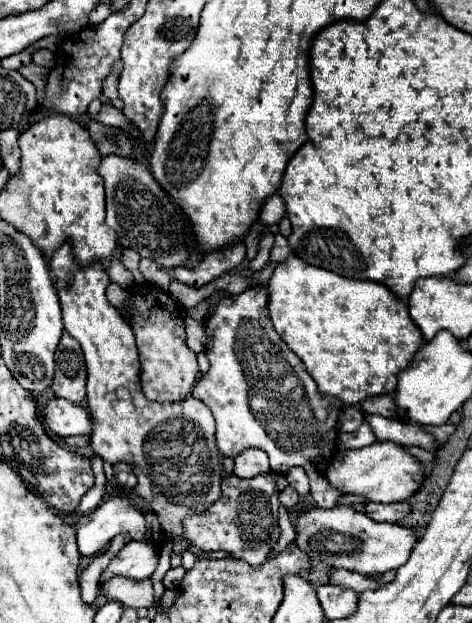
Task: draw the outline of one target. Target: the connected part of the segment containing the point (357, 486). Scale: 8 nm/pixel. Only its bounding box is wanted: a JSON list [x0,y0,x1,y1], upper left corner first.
[327,442,425,504]

